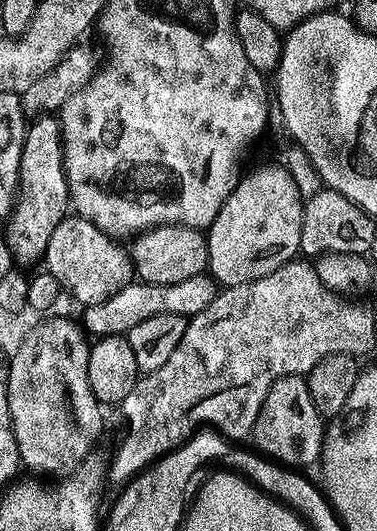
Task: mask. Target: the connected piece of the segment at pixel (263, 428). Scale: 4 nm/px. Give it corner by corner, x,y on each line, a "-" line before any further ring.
288,375
267,389
259,417
255,417
251,442
260,454
284,466
309,469
305,467
312,463
314,466
320,460
325,428
323,416
315,409
315,401
311,401
308,382
300,375

